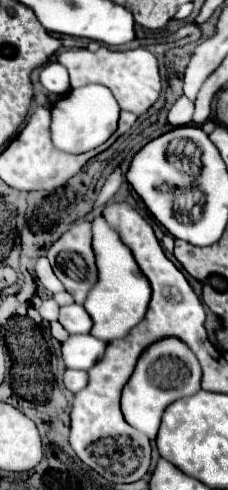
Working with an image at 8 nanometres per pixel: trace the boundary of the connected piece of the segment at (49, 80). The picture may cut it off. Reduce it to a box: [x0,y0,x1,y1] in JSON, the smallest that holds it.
[41,61,69,93]

